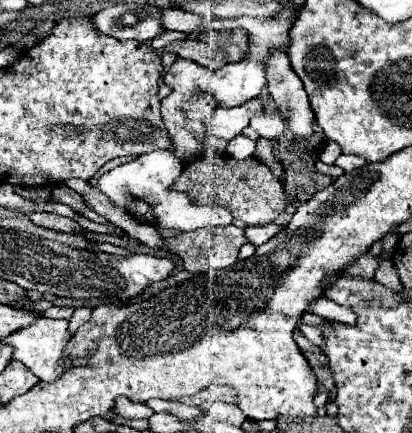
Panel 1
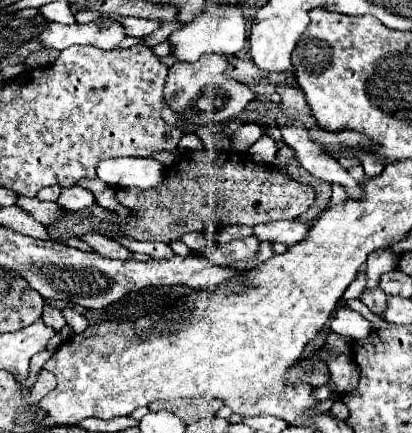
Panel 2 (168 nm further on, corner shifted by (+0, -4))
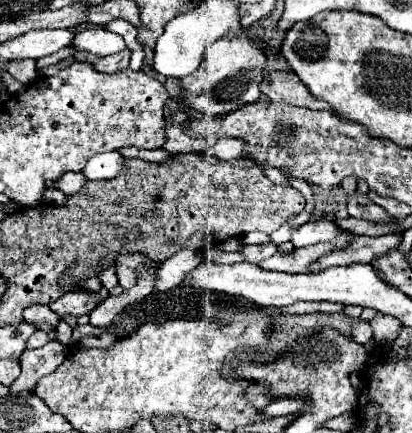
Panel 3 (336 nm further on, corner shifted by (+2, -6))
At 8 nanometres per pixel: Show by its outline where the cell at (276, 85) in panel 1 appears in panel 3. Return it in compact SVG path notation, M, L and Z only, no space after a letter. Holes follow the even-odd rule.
M359 190L347 194L347 212L353 218L369 220L369 222L395 222L393 216L389 216L381 206L373 204L367 194L361 194Z

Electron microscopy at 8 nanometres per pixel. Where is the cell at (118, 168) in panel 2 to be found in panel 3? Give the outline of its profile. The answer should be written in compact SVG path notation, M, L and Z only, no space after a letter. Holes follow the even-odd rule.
M105 152L105 154L97 154L89 160L89 166L85 166L83 174L89 180L111 180L115 176L119 176L121 172L129 170L129 166L125 164L125 156L119 152Z

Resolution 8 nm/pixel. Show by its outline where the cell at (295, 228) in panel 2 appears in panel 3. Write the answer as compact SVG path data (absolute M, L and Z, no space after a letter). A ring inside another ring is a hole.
M319 220L319 222L305 222L301 226L293 226L291 230L291 242L295 248L311 246L317 242L327 242L333 236L337 236L341 230L335 226L333 220Z

